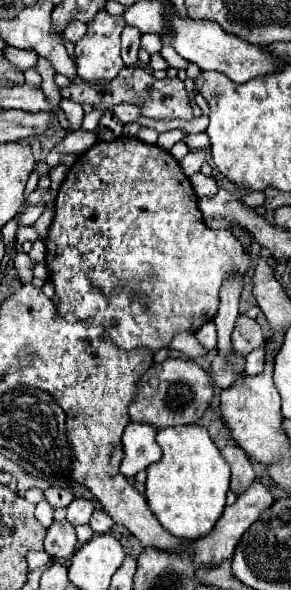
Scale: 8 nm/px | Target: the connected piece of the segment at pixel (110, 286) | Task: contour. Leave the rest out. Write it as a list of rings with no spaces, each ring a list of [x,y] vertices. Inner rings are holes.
[[[121,135],[113,141],[97,141],[87,153],[77,157],[75,165],[69,169],[69,173],[57,193],[55,219],[51,223],[45,245],[47,245],[47,267],[51,273],[51,283],[55,285],[55,293],[61,297],[61,303],[57,305],[61,317],[67,321],[93,319],[97,325],[105,327],[109,337],[121,349],[133,349],[133,347],[143,345],[143,347],[151,347],[151,351],[159,351],[159,349],[167,347],[177,333],[183,333],[183,331],[195,333],[203,323],[207,323],[215,317],[217,305],[219,305],[219,289],[221,289],[223,279],[231,271],[245,273],[251,265],[249,255],[245,253],[243,245],[235,239],[235,235],[231,231],[211,231],[205,225],[203,215],[199,213],[199,207],[197,207],[197,195],[191,189],[191,181],[183,175],[179,163],[171,157],[171,153],[167,153],[165,149],[161,149],[157,145],[147,145],[147,143],[139,141],[137,137],[127,137],[127,135]]]

